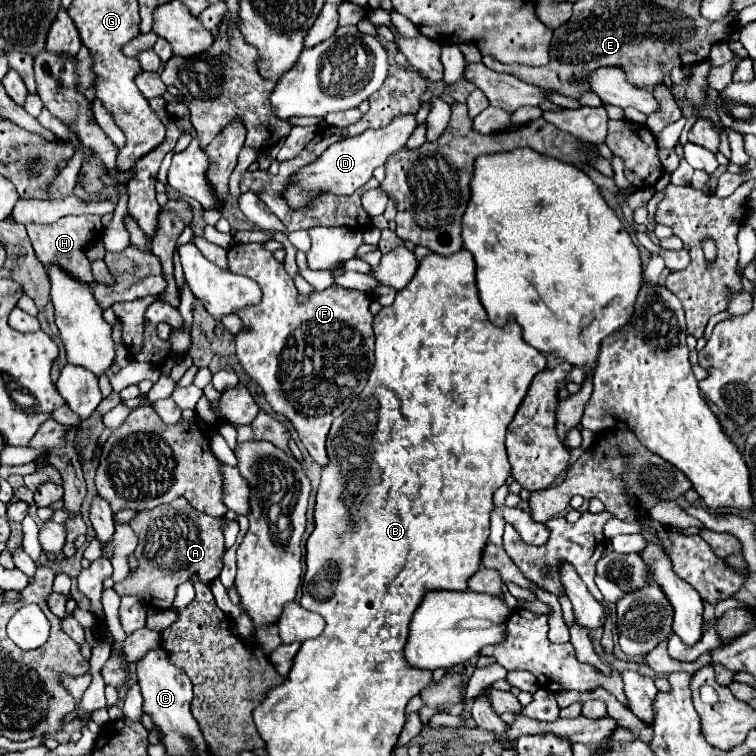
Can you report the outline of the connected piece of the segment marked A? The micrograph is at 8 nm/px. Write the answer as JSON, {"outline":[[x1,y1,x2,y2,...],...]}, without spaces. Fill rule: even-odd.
{"outline":[[177,498,169,504,135,514,129,524,139,538,135,550,139,568,133,576,113,586,119,596,137,596,149,608,167,610,175,598,177,586,189,580,193,574,199,574,203,584,211,584,211,580,221,572,221,556,225,554,225,518,201,514,187,500]]}

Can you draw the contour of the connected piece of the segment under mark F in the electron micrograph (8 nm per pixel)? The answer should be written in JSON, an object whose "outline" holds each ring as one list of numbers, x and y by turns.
{"outline":[[233,244,227,254,229,270,233,274,243,274,261,284,263,304,259,308,245,308,239,312,243,320,243,330,237,334,237,358,245,372,261,386,265,400,271,404,273,412,285,416,299,434,299,440,319,466,327,466,325,438,331,422,343,414,355,396,365,388,369,372,373,370,373,314,369,312,371,298,365,292,349,290,341,286,329,286,323,292,315,292,309,300,299,302,293,278,285,272,283,262,275,260,269,250,261,244]]}

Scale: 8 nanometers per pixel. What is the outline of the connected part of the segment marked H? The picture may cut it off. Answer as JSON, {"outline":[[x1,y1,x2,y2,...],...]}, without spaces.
{"outline":[[83,214,83,216,65,216,53,224,29,224,27,226,31,244,35,248,35,256,37,260,45,266,45,270,51,268,51,264,59,266,63,272,67,272,69,276,73,276,75,280,83,282,83,284,95,284,93,272,91,272,91,264,85,256,85,246,89,246,91,242,99,240,103,234,103,226,101,226,101,216,93,216,93,214]]}

